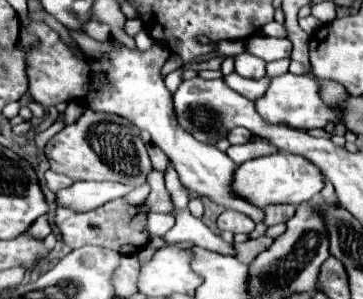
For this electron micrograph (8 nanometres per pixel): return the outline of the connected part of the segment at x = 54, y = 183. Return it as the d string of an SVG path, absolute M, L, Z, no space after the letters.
M51 170L45 172L45 180L47 180L49 190L53 190L53 192L57 192L59 188L67 188L67 186L73 182L71 178L67 178L67 176L63 176L63 174L55 174L55 172L51 172Z

